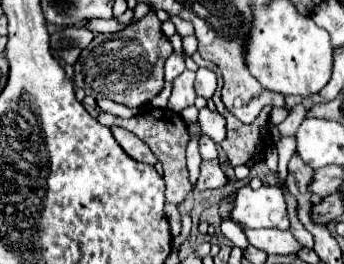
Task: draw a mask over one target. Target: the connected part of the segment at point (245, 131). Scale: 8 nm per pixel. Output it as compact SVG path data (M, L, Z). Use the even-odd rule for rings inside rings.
M195 52L191 58L199 64L199 67L210 68L217 75L217 90L215 90L215 94L213 94L213 102L215 102L215 106L217 106L217 112L219 112L219 114L225 118L225 122L227 122L227 138L221 142L221 146L223 146L225 154L229 156L231 166L241 166L241 164L245 164L245 162L253 156L255 146L261 142L261 130L263 130L263 126L265 126L267 120L269 120L271 106L265 106L265 108L261 110L261 114L255 118L253 124L243 124L243 122L239 122L239 120L223 106L223 102L221 102L221 91L224 81L220 71L217 70L217 66L212 62L203 60L197 52Z

